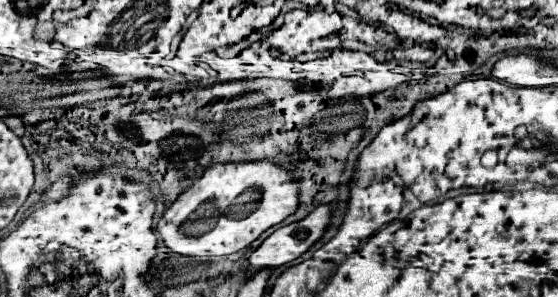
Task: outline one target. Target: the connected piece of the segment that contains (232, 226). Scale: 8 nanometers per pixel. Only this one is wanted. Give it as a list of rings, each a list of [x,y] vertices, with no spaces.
[[[270,161],[256,163],[210,163],[204,175],[188,187],[158,221],[158,235],[168,251],[184,257],[220,257],[242,251],[252,245],[268,227],[282,223],[298,207],[298,185],[292,175]]]

